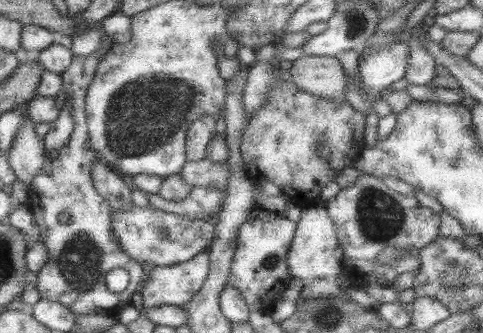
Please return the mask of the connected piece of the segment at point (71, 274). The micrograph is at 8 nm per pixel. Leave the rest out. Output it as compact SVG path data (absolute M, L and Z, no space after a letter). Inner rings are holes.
M99 46L97 50L90 54L90 57L72 56L70 64L65 70L78 70L78 102L74 104L72 110L72 122L75 128L66 140L66 144L60 147L53 154L47 153L44 164L40 172L30 180L30 192L24 205L28 205L28 209L34 215L34 221L40 229L40 240L47 251L46 263L35 274L35 289L38 291L39 298L42 300L52 300L66 306L68 310L74 314L106 314L116 317L116 315L126 306L131 306L131 296L136 292L136 286L140 284L143 276L142 265L134 260L130 260L128 256L119 248L119 242L114 238L114 232L110 228L110 213L112 209L110 205L101 196L98 196L90 178L90 165L97 160L94 151L88 145L88 135L85 123L85 94L90 81L92 80L96 65L100 60ZM60 214L68 214L68 223L61 224L58 220ZM113 268L124 268L128 272L128 286L126 290L114 294L104 286L104 274Z

